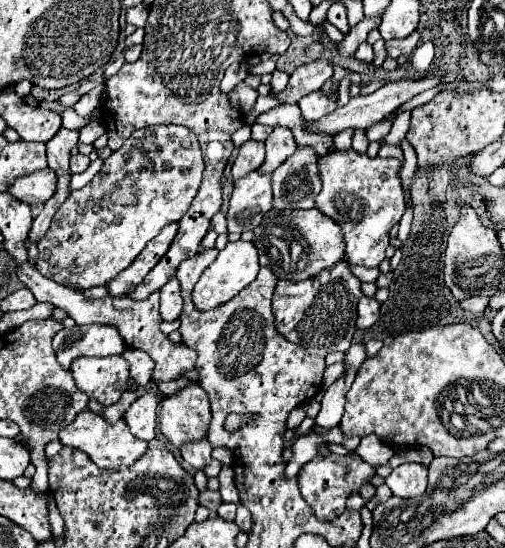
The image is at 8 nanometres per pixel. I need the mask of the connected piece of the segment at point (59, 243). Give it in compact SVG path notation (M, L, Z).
M152 125L134 131L124 145L114 151L94 175L94 179L78 191L72 191L70 197L56 211L46 235L38 241L38 261L36 269L70 289L90 289L106 285L112 277L124 271L138 253L152 241L164 225L180 221L182 215L190 209L190 201L196 197L202 183L204 161L196 135L182 125Z

